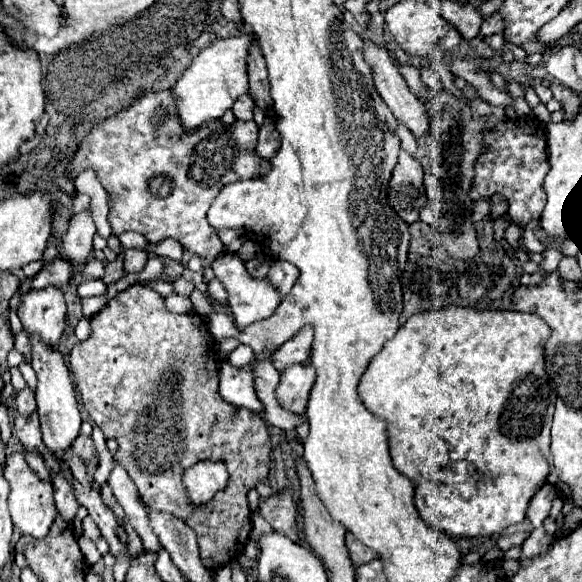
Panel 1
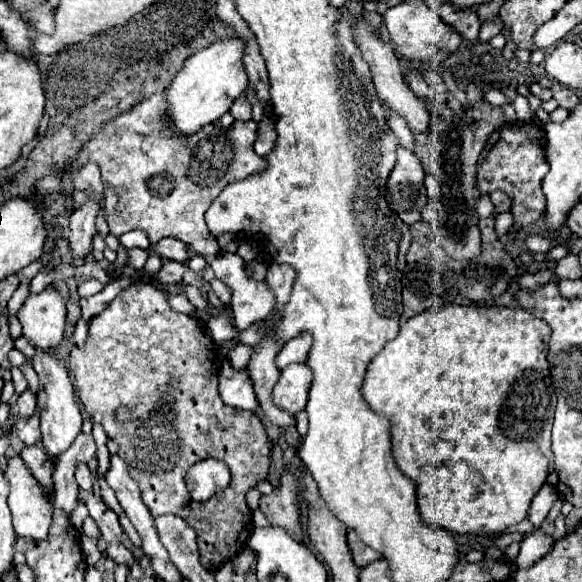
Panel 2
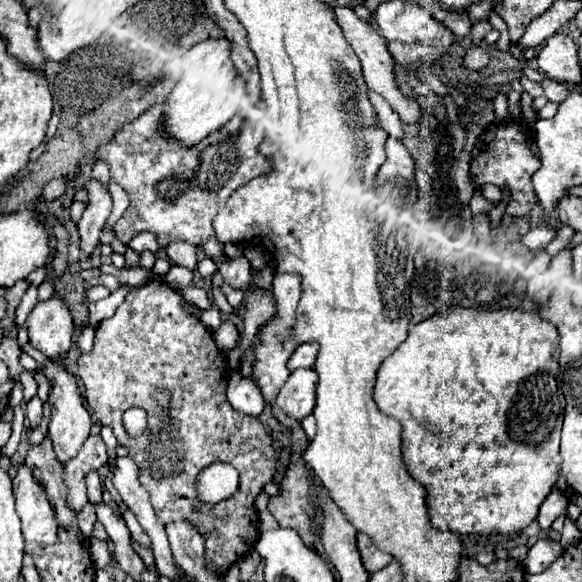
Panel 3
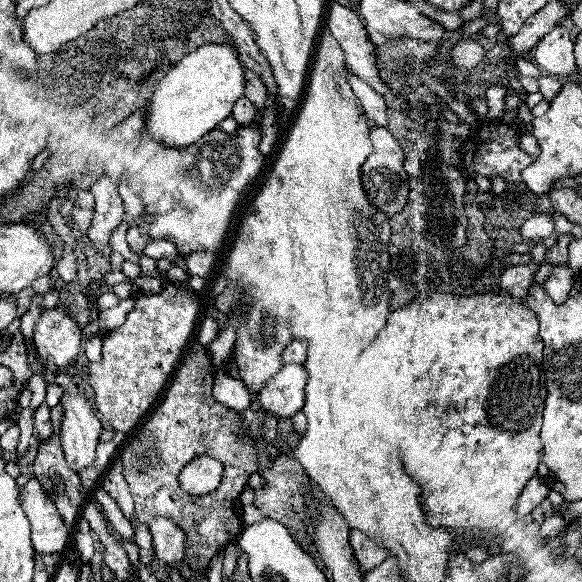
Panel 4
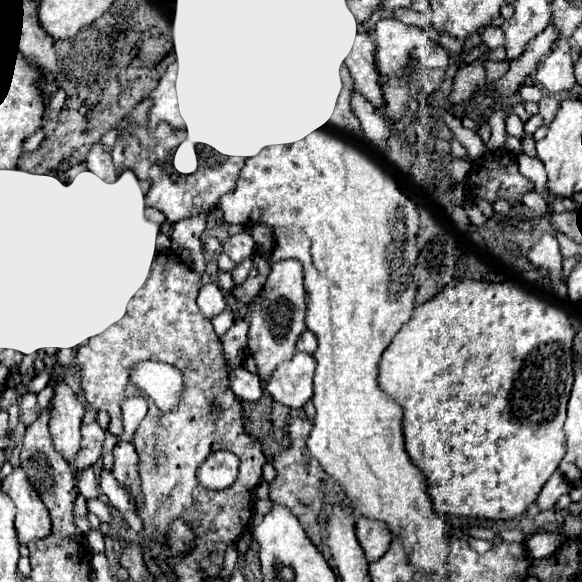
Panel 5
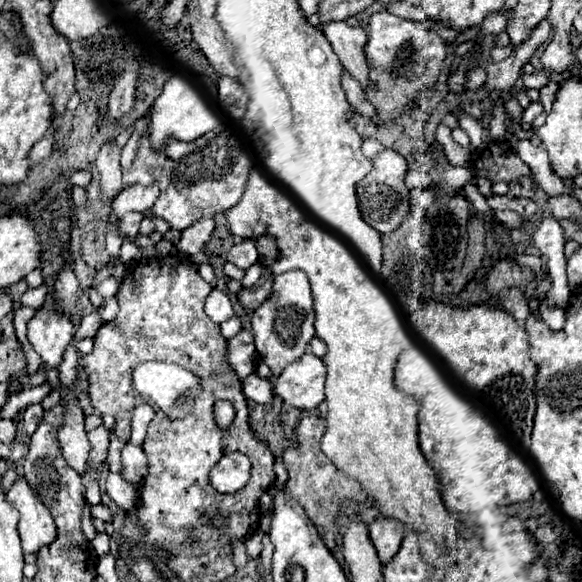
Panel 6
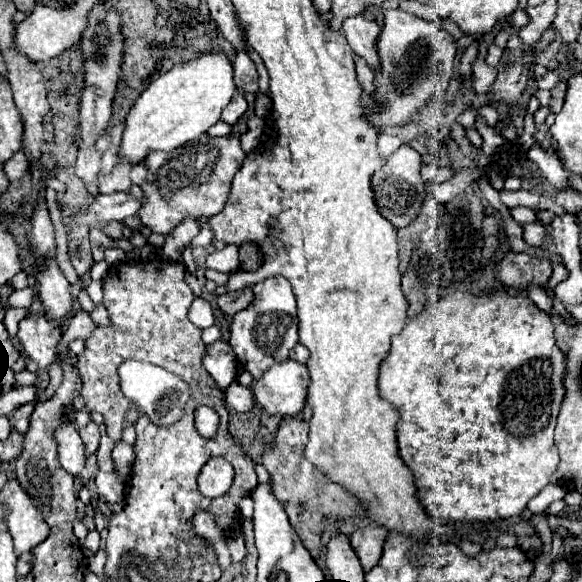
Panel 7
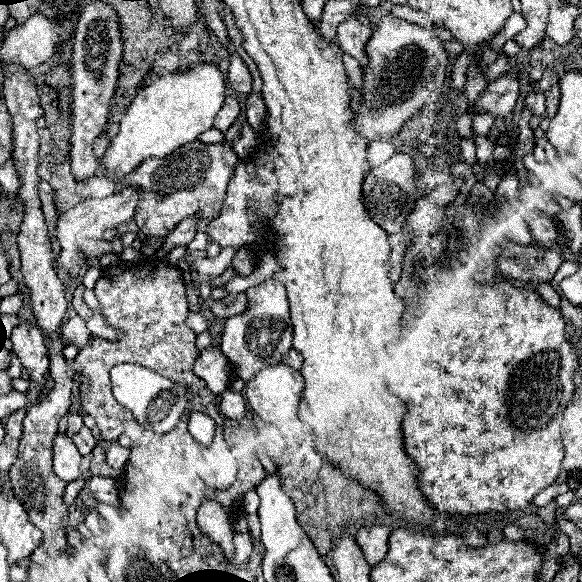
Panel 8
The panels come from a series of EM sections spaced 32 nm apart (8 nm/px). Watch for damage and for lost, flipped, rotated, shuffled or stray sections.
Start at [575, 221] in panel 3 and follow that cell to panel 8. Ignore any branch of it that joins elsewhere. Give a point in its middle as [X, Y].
[568, 186]

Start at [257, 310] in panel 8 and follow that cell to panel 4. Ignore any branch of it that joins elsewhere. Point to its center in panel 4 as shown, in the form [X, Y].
[264, 332]

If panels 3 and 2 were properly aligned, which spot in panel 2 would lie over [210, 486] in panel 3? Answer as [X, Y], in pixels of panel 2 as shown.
[202, 482]

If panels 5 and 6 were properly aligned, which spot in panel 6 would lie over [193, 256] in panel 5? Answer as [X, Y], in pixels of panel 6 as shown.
[198, 265]

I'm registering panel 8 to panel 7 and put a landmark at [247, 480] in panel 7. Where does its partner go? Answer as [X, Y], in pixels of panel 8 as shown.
[253, 474]

